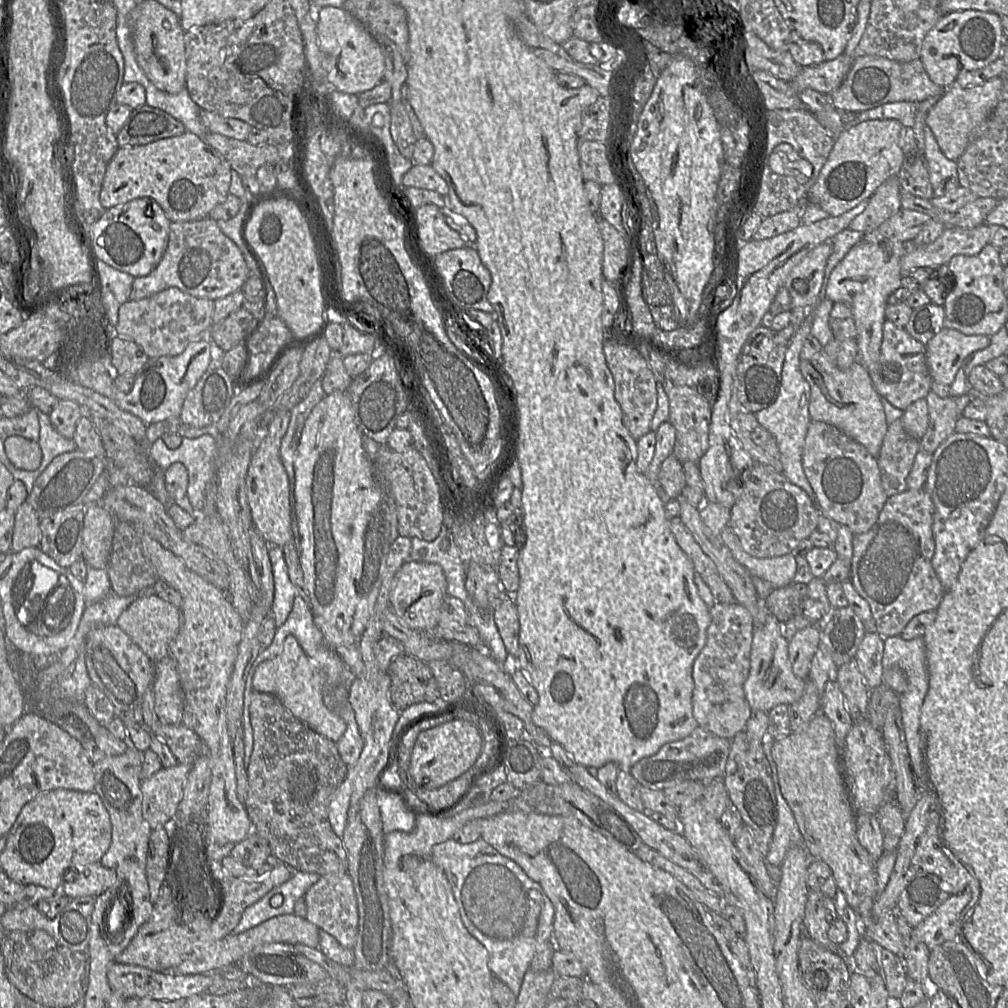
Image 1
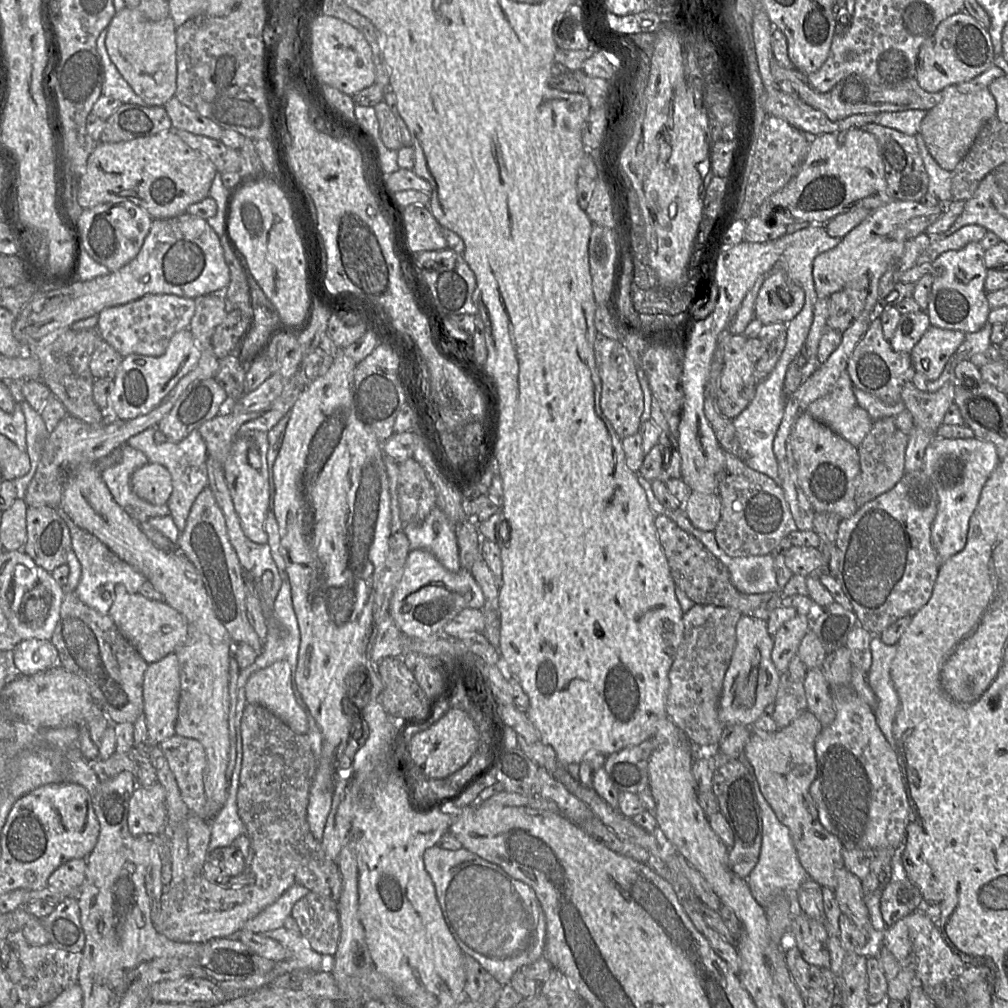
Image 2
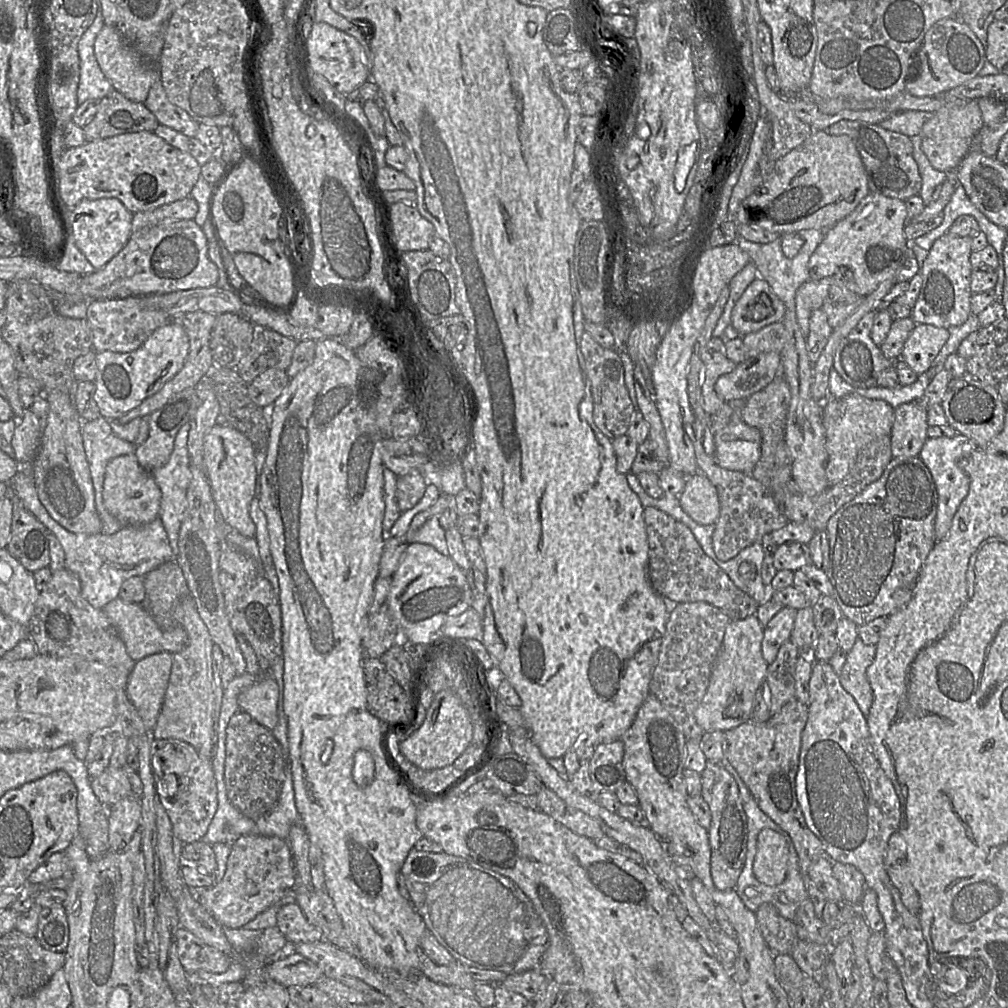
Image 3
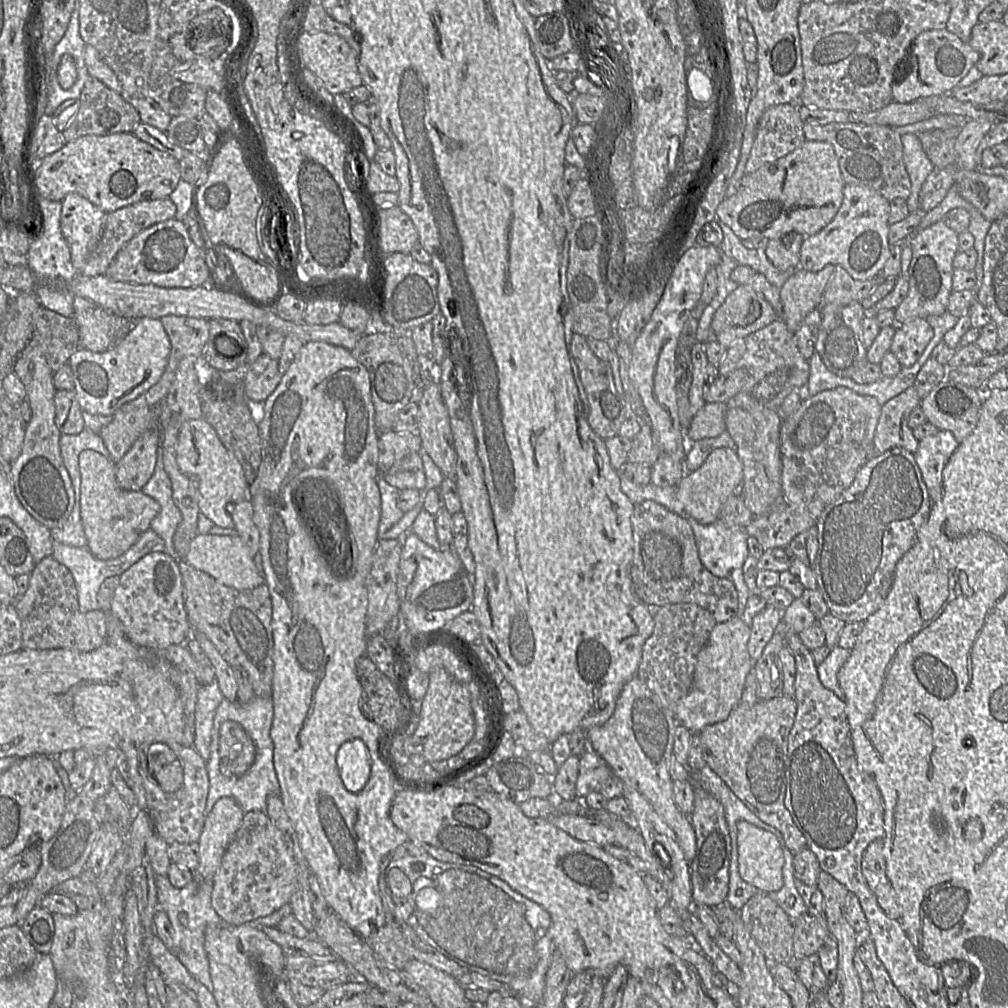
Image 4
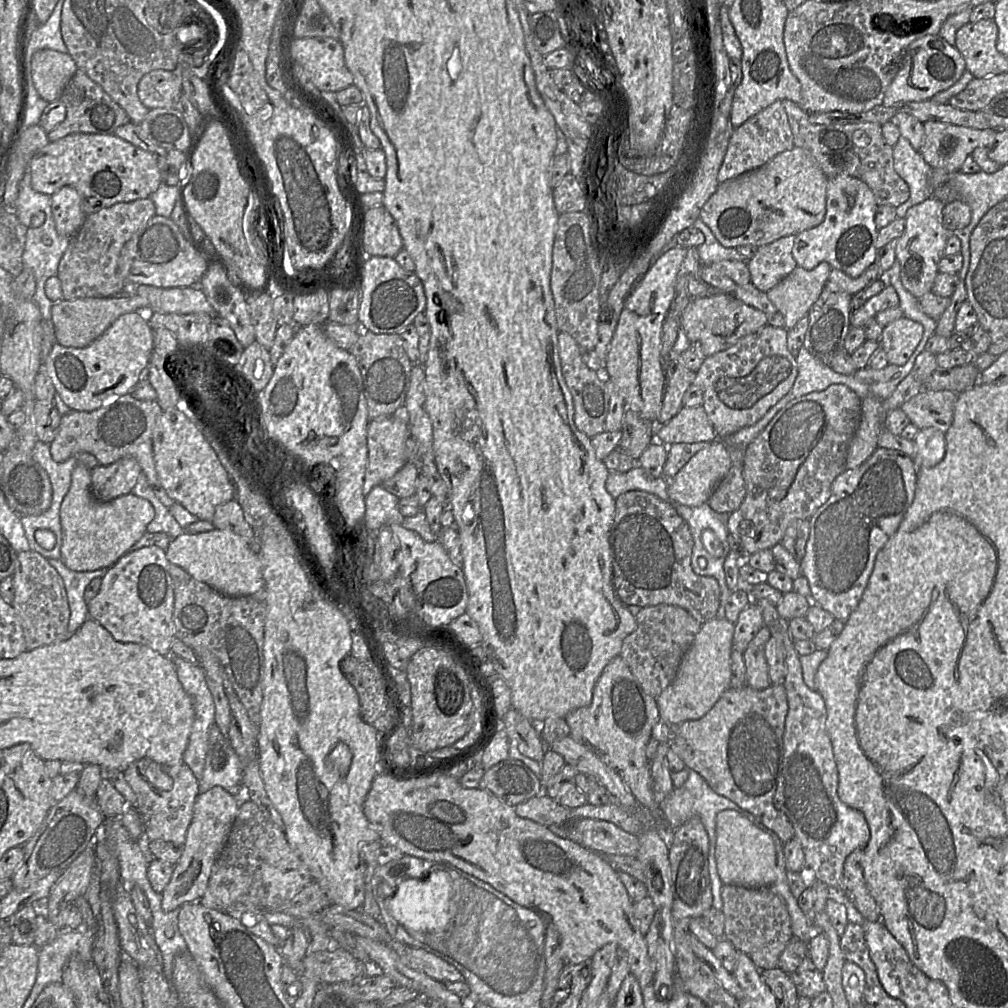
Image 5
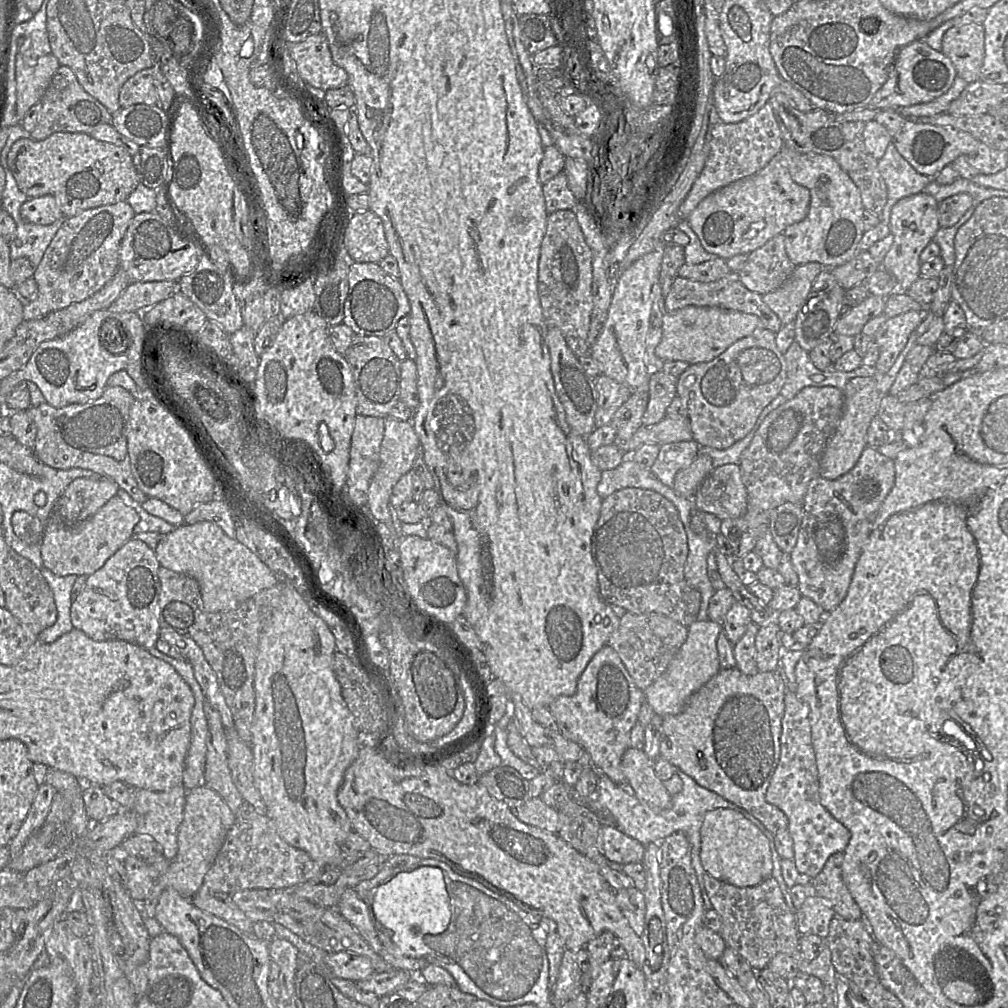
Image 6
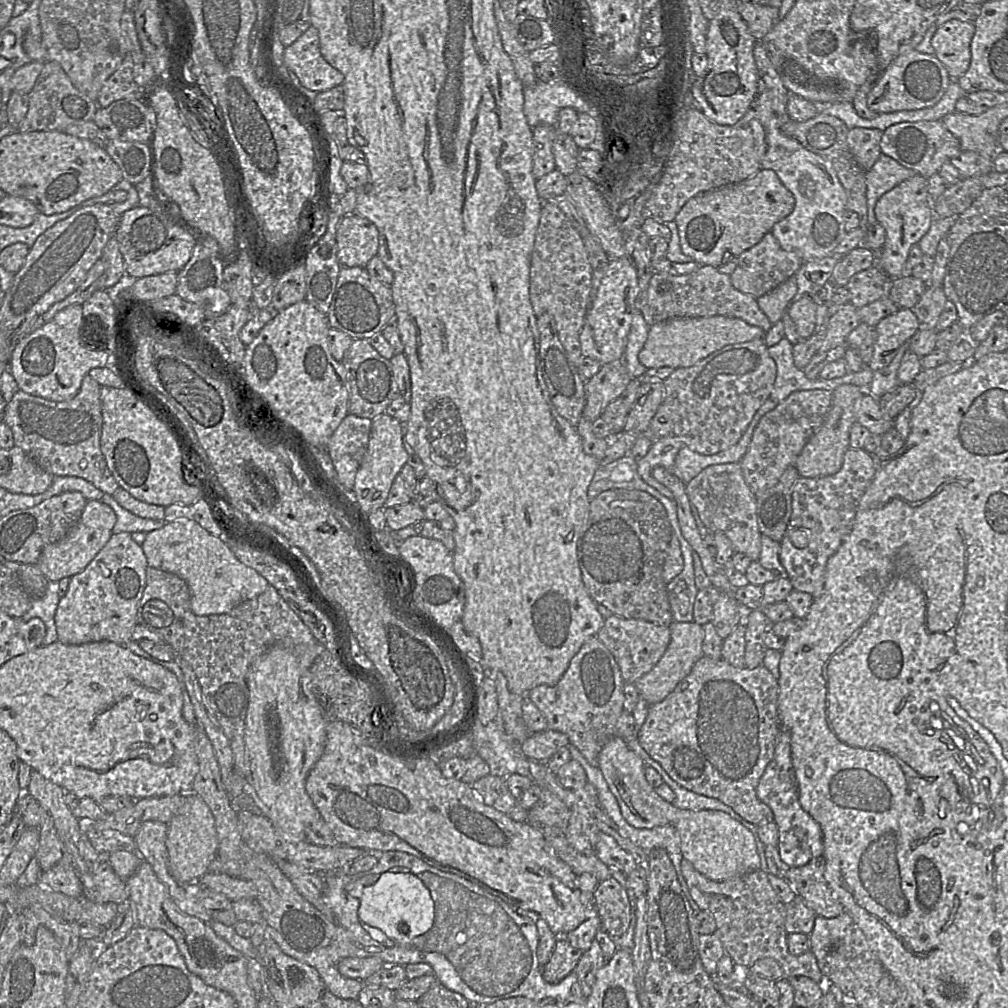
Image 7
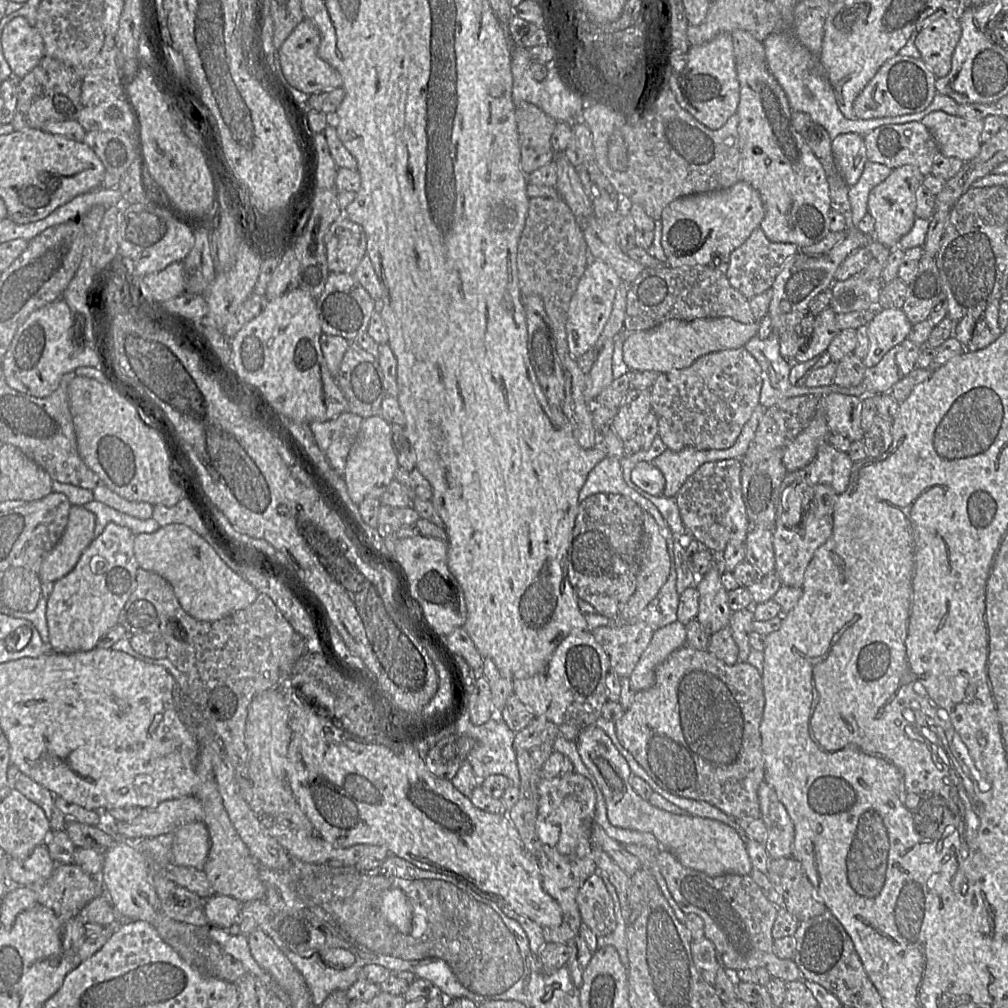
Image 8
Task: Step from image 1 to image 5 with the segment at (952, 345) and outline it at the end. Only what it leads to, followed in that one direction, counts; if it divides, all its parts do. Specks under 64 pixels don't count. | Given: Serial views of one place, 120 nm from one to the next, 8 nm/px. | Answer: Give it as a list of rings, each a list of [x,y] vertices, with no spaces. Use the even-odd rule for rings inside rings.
[[[906,317],[886,325],[879,343],[887,355],[889,365],[904,365],[921,341],[923,333],[924,327],[921,323]]]

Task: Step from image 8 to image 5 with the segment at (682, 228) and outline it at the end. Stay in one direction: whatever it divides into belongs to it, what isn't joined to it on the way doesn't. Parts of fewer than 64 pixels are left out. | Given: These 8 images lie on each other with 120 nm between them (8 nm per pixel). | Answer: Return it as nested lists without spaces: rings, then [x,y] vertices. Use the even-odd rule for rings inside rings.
[[[794,147],[778,154],[762,167],[720,183],[715,193],[702,207],[699,218],[724,247],[753,245],[759,248],[784,236],[796,235],[820,225],[826,214],[828,181],[829,177],[813,155],[804,148]]]

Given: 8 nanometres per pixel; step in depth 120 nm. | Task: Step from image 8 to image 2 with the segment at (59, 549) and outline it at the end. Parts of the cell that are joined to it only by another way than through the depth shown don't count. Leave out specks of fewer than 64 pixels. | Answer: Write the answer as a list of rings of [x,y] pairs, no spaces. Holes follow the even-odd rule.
[[[147,463],[135,470],[130,483],[139,498],[153,505],[165,504],[173,489],[169,470],[156,463]]]

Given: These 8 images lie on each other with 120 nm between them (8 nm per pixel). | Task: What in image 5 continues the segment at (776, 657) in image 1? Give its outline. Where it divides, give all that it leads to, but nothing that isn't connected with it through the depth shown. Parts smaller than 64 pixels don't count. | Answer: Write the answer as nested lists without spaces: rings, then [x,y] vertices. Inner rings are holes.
[[[715,618],[702,624],[684,654],[672,683],[656,698],[660,717],[671,726],[702,718],[731,687],[731,654],[735,623]]]

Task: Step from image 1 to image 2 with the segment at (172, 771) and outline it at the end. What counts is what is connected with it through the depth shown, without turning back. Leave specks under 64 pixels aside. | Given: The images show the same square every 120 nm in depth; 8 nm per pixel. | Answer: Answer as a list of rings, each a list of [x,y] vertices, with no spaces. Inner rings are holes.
[[[158,781],[143,787],[137,786],[129,801],[128,826],[134,836],[160,834],[167,822],[166,791]]]

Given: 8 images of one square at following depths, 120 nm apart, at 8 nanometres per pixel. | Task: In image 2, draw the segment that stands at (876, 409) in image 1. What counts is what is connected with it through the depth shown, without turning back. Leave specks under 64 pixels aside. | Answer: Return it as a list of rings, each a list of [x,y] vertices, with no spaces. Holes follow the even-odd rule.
[[[844,370],[832,390],[810,403],[806,411],[857,448],[874,420],[858,404],[853,388],[849,374]]]

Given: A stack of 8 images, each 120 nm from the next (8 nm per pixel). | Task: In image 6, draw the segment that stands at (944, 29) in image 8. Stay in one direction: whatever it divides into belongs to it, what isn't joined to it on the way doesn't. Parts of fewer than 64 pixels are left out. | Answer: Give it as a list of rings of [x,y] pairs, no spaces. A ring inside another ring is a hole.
[[[972,22],[948,29],[941,52],[950,59],[958,77],[968,84],[979,80],[985,55],[983,24]]]

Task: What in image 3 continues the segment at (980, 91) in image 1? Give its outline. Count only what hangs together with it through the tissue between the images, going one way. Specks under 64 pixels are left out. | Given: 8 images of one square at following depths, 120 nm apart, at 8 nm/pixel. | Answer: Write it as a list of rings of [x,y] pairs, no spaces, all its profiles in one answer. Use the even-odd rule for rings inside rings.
[[[958,98],[947,103],[927,120],[921,129],[921,147],[930,163],[938,170],[952,172],[968,153],[973,139],[984,127],[976,99]]]

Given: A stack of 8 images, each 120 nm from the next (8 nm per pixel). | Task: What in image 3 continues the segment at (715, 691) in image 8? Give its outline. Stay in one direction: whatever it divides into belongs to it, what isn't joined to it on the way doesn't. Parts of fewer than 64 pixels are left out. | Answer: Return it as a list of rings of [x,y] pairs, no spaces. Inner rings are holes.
[[[793,699],[766,722],[760,723],[751,719],[724,731],[726,761],[736,771],[759,808],[791,838],[803,877],[808,877],[810,867],[819,858],[826,857],[821,841],[805,822],[795,789],[801,736],[807,719],[808,707]]]

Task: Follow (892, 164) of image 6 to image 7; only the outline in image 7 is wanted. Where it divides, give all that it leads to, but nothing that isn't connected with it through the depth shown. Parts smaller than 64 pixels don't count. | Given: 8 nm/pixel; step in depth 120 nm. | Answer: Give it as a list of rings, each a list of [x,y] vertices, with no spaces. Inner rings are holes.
[[[881,154],[873,167],[866,173],[867,221],[869,223],[877,222],[874,208],[883,194],[916,174],[914,170],[904,167],[885,154]]]

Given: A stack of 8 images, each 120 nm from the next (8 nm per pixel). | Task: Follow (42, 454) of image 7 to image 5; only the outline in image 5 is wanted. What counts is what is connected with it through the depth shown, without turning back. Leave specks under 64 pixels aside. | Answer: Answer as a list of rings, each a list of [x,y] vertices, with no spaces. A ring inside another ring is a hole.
[[[126,394],[120,396],[109,404],[90,412],[75,411],[64,414],[56,437],[50,443],[51,457],[55,462],[60,463],[78,453],[90,453],[97,459],[98,465],[101,466],[111,465],[125,457],[135,458],[142,468],[142,474],[145,474],[149,484],[154,487],[156,496],[166,507],[169,507],[176,502],[171,499],[164,490],[159,488],[159,480],[155,470],[152,446],[153,431],[162,411],[163,409],[156,401],[139,400],[131,396],[131,394]]]

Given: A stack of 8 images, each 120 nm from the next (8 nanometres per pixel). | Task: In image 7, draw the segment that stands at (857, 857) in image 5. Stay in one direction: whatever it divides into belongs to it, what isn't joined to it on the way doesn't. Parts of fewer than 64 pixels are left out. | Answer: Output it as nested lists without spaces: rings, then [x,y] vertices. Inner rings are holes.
[[[819,856],[803,866],[789,868],[783,874],[783,878],[796,896],[800,896],[806,906],[818,916],[833,918],[845,910],[829,888],[824,873],[825,860]]]

